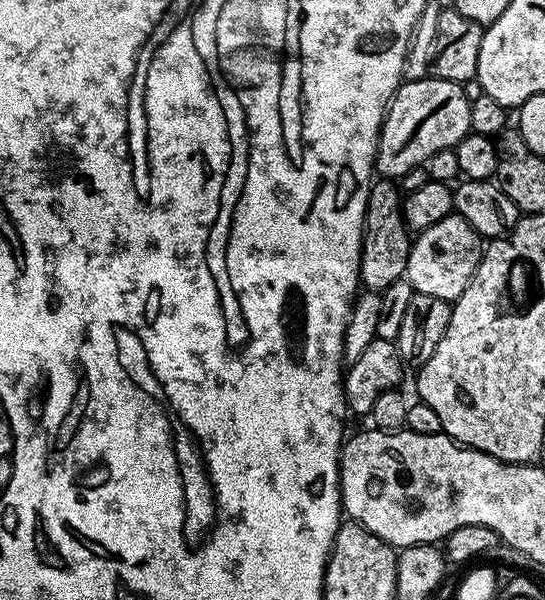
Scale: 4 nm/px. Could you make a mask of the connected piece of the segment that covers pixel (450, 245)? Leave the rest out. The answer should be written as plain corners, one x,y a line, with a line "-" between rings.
456,213
448,215
412,240
405,278
416,294
456,301
463,289
467,289
481,260
482,250
482,236
471,229
471,225
467,225
464,217

